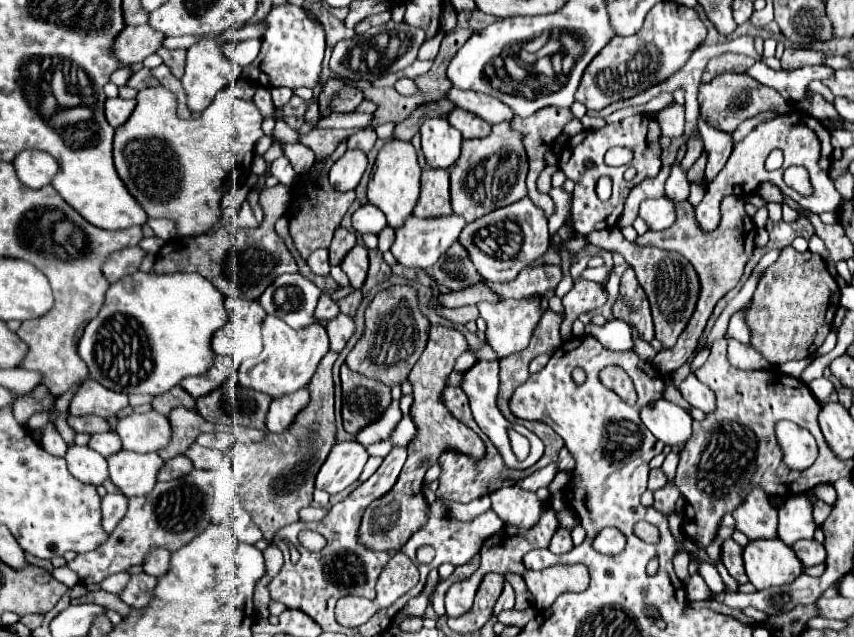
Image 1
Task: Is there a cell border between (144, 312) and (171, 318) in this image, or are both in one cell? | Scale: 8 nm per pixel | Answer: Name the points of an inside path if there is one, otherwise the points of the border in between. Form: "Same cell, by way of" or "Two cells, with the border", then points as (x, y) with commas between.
Same cell, by way of (158, 317)

